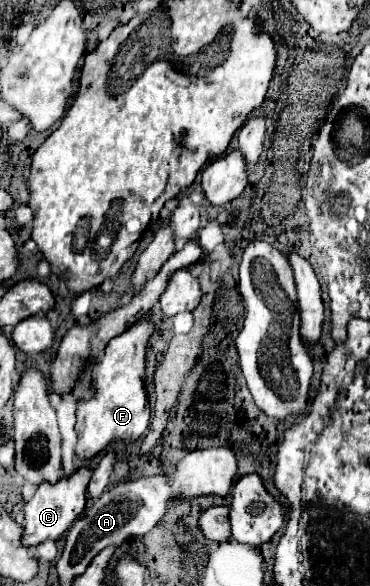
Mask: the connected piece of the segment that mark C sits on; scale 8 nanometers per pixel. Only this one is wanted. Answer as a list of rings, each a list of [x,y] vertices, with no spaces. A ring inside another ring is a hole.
[[[78,468],[74,474],[64,476],[56,484],[40,484],[32,500],[26,504],[26,520],[24,520],[24,546],[38,546],[40,542],[52,538],[60,540],[68,528],[74,524],[74,520],[84,512],[86,508],[86,488],[88,480],[92,478],[92,468]]]

